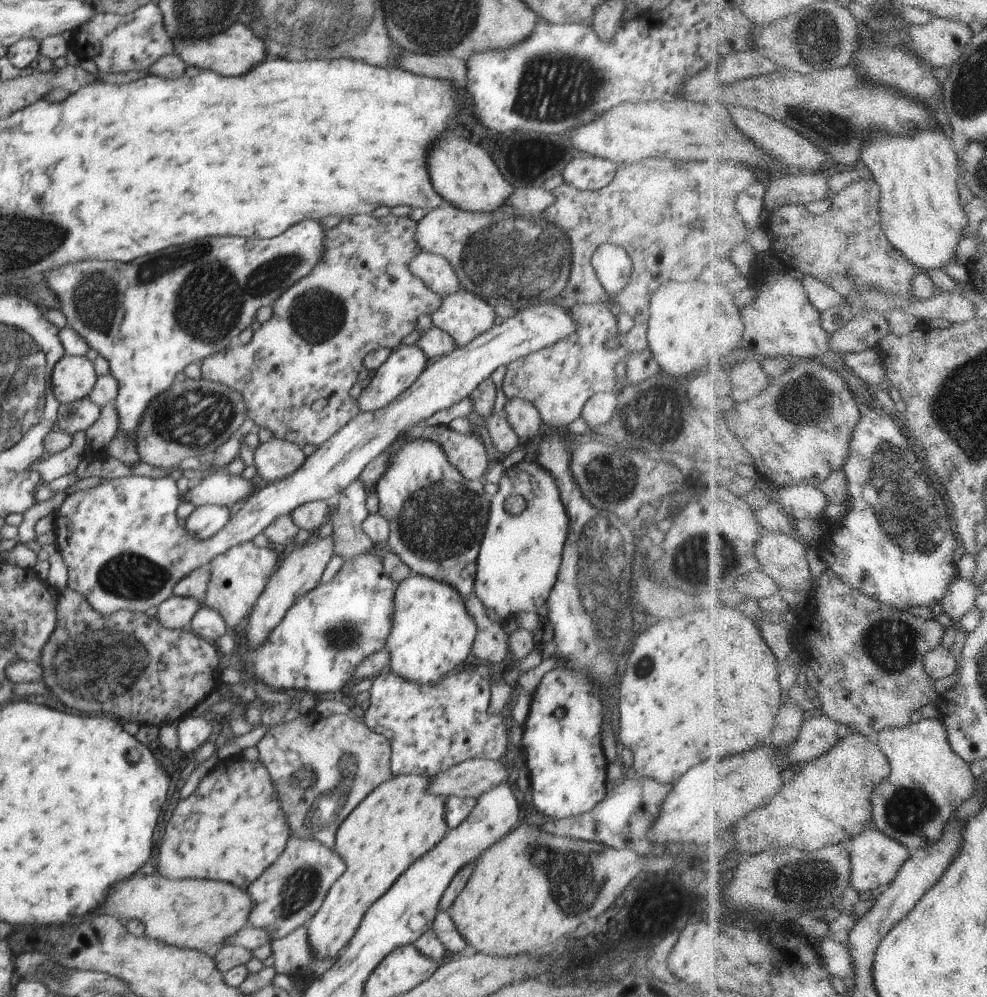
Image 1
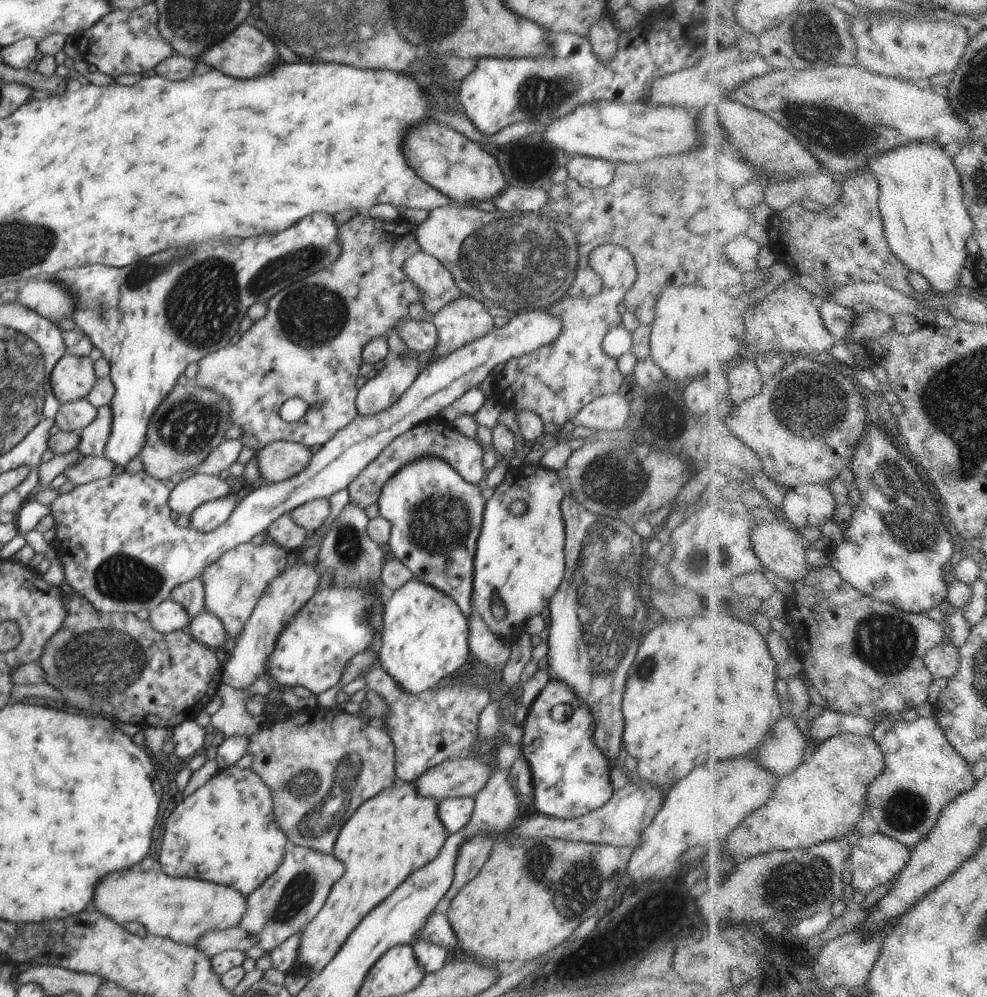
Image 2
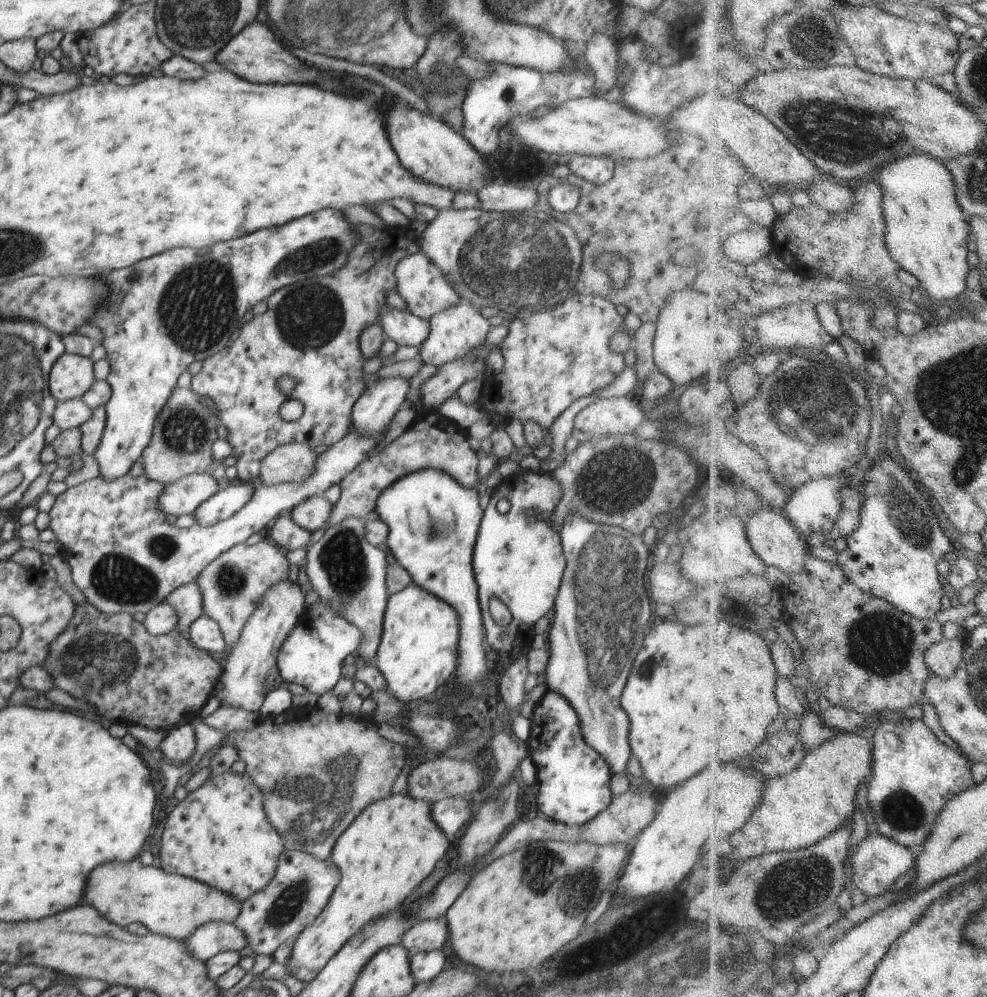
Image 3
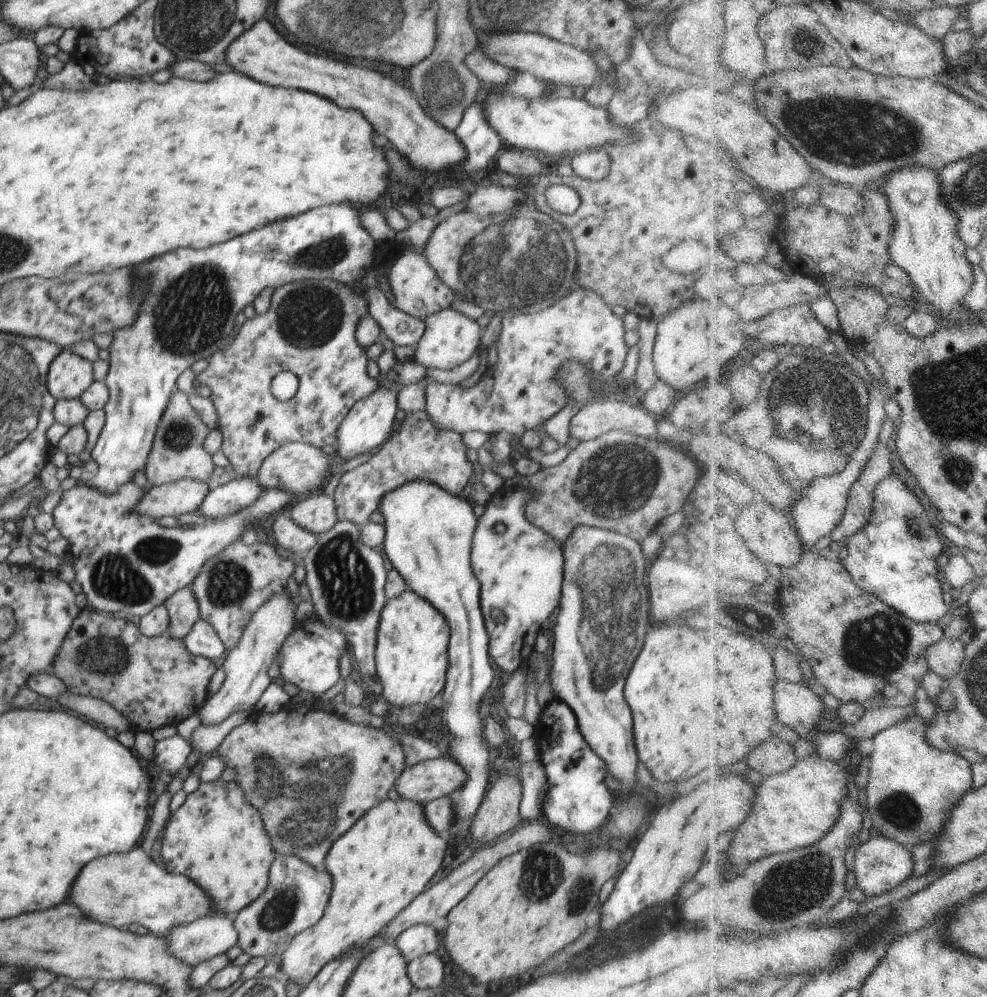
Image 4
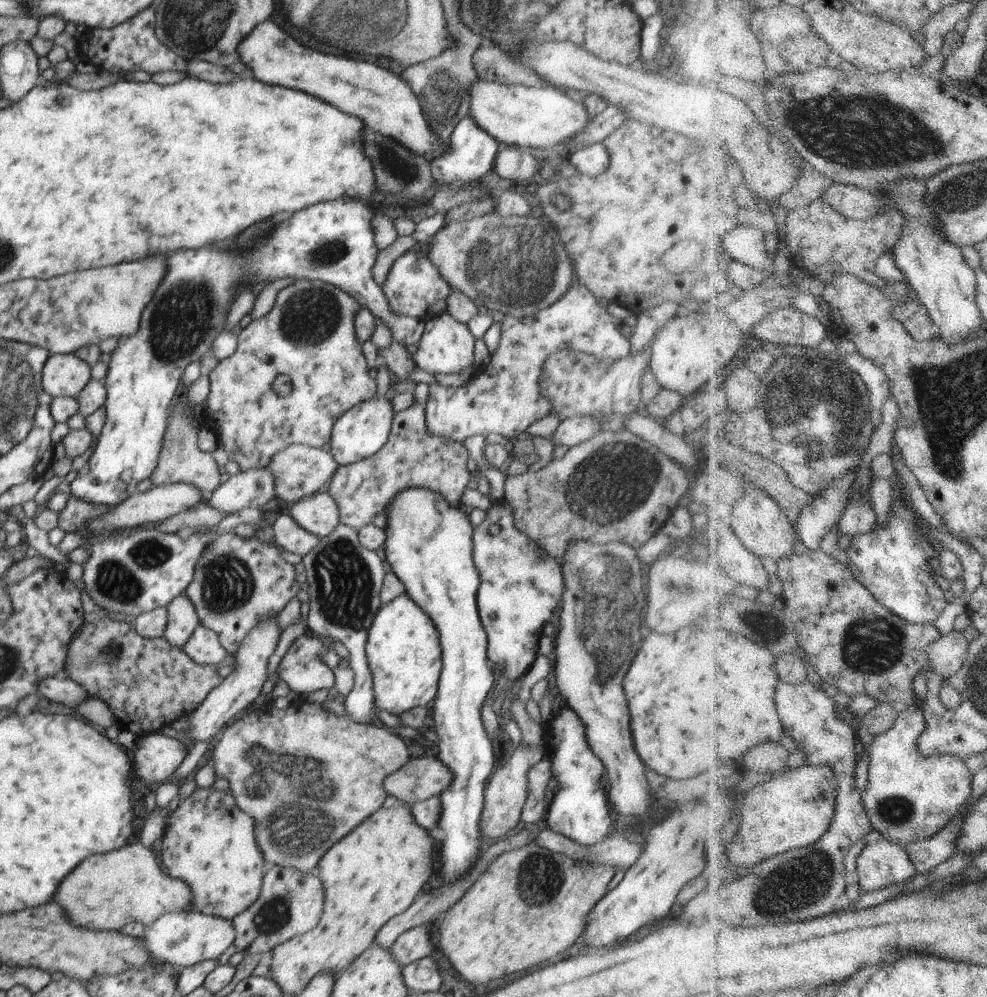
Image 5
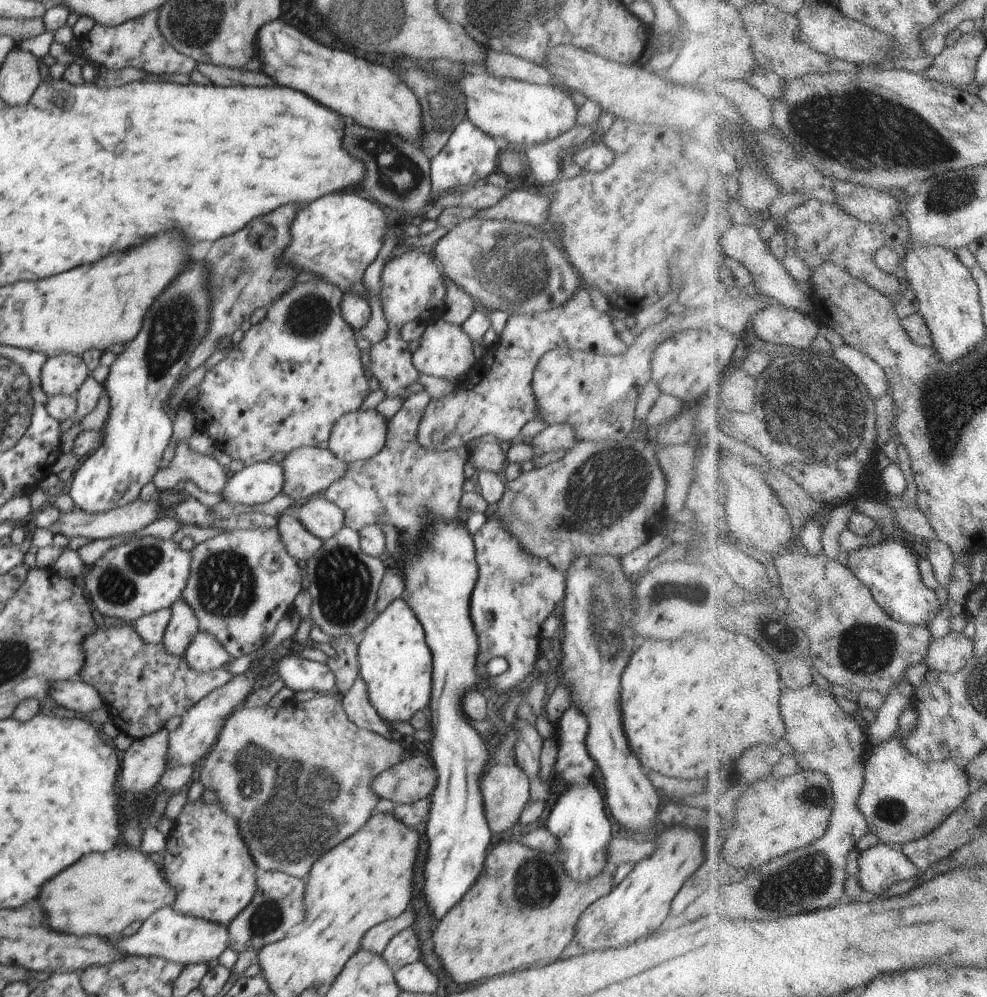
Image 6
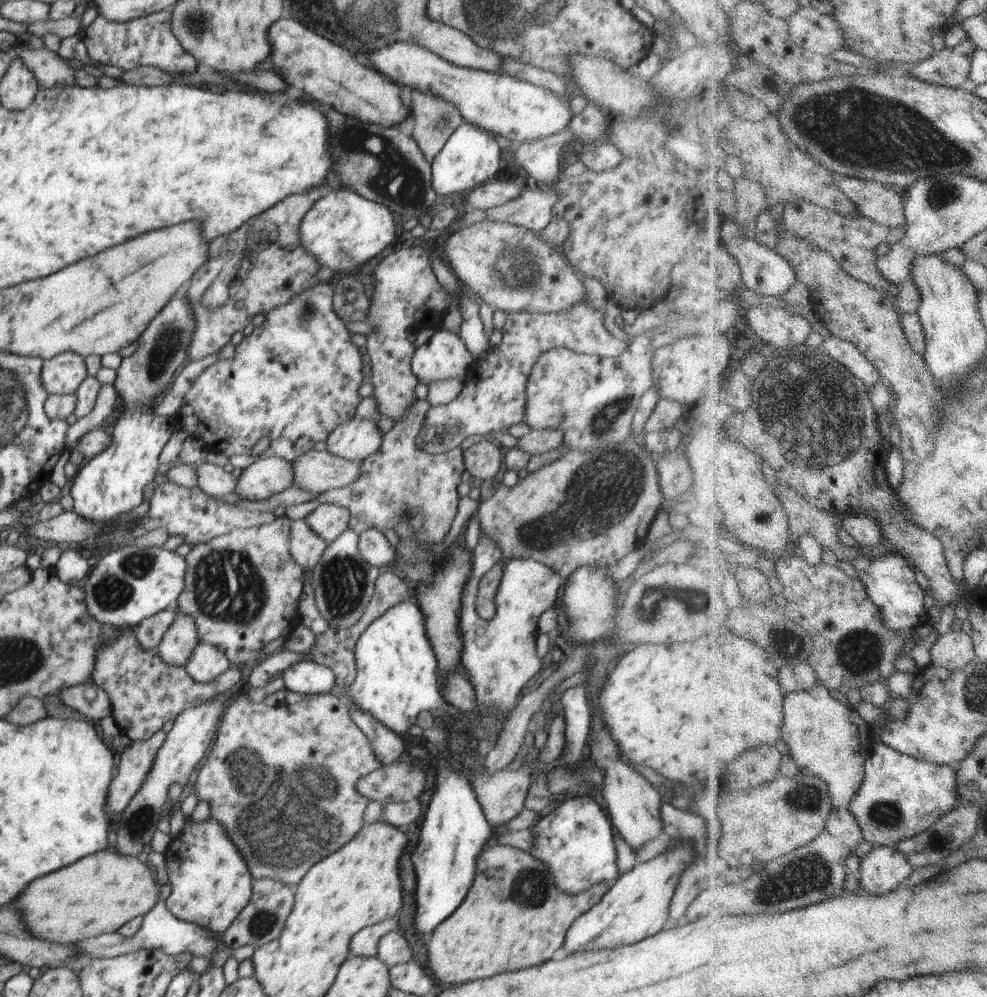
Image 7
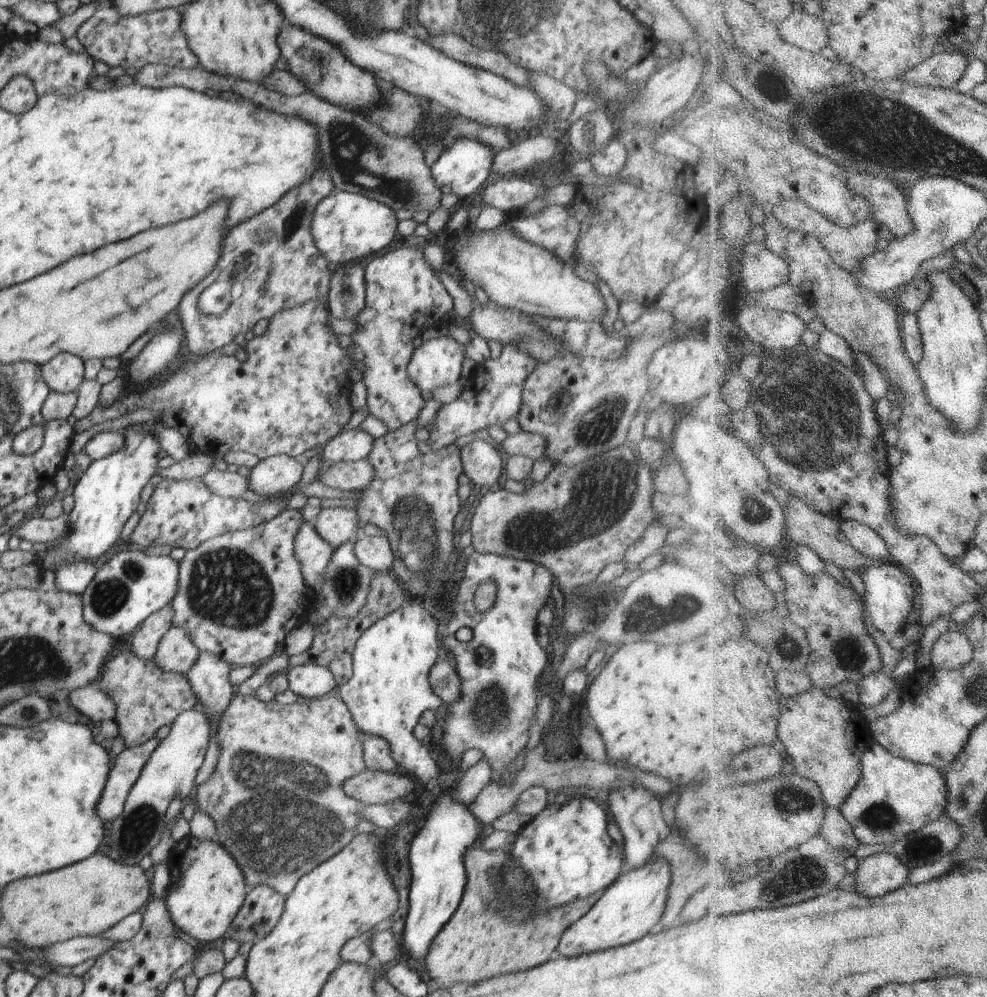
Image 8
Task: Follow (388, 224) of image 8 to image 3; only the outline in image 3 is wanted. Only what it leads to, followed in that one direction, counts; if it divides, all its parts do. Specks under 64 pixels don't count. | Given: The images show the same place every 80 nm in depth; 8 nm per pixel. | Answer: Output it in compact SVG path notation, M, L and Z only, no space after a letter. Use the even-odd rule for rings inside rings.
M324 208L322 212L316 212L316 214L310 214L310 216L304 216L298 218L294 222L288 222L280 228L270 228L270 230L260 230L260 232L254 232L250 236L244 236L244 238L236 238L236 240L230 240L230 242L220 242L220 244L214 244L210 248L202 248L202 250L194 250L194 248L174 248L174 250L168 250L164 254L158 254L158 256L152 256L148 260L142 260L140 264L134 264L130 268L122 268L122 270L114 270L110 272L108 276L100 276L100 280L104 284L108 284L108 290L110 290L110 296L100 304L100 308L94 312L92 316L93 326L98 327L98 330L102 332L102 346L106 349L106 360L110 366L110 373L108 374L108 386L110 386L111 394L110 400L105 405L106 412L106 425L104 432L102 432L102 438L100 438L100 444L94 452L94 458L98 462L98 468L100 468L100 476L102 480L116 480L116 478L122 478L126 476L135 462L140 460L139 458L144 453L144 450L148 447L152 440L152 434L154 430L154 424L158 414L162 412L162 408L168 402L168 398L175 390L180 375L188 369L190 364L195 361L207 360L210 356L214 356L229 345L236 337L242 317L245 316L248 310L252 309L258 302L269 298L276 290L283 288L284 286L295 284L296 282L307 280L308 278L316 278L316 276L330 276L332 272L336 272L338 268L342 268L350 260L350 255L354 246L356 246L356 240L358 234L354 232L352 224L344 218L345 210L335 210L334 208ZM120 290L128 290L124 294L124 298L120 300ZM388 305L380 310L379 325L386 339L394 341L398 347L420 346L430 334L428 321Z

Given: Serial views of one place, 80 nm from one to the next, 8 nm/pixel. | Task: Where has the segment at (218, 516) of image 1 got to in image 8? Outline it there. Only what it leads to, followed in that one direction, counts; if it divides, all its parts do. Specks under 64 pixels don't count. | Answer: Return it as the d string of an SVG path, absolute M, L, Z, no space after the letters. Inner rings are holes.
M272 455L260 459L246 475L249 489L260 496L278 495L281 491L290 490L300 482L304 466L294 457L288 455Z

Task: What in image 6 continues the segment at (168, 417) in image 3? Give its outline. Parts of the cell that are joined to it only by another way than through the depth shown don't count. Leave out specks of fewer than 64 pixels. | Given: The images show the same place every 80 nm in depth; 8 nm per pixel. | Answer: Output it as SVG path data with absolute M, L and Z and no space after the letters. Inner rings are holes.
M180 440L174 458L156 472L153 484L159 491L166 491L181 487L184 482L194 482L206 493L222 494L228 476L212 455L192 452L188 441Z

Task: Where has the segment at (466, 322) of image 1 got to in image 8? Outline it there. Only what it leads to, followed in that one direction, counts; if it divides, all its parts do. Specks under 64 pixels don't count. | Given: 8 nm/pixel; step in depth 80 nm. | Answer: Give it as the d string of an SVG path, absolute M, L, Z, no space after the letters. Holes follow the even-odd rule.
M440 336L423 342L415 348L412 358L407 366L408 376L419 390L434 392L435 388L446 387L447 384L454 384L460 380L462 372L462 362L464 362L464 347L453 337Z

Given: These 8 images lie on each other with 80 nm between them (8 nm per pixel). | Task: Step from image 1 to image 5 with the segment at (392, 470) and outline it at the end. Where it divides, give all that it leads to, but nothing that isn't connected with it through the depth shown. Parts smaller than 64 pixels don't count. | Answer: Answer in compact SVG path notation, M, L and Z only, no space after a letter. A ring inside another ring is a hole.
M426 488L404 489L396 500L390 502L387 512L388 527L385 529L386 543L382 551L383 559L398 579L405 586L405 593L422 612L432 620L440 640L442 652L442 668L438 678L438 690L430 706L430 718L436 722L436 758L452 770L452 784L444 792L438 794L440 800L440 818L438 830L442 832L442 840L437 846L437 857L441 867L438 877L444 882L456 880L472 870L478 862L486 838L480 829L481 816L484 808L484 790L494 768L492 744L486 735L480 720L480 710L490 688L494 684L494 667L489 663L486 646L487 636L478 616L476 594L480 585L479 573L473 562L473 527L469 516L460 507L450 506L444 496L438 492L430 492Z

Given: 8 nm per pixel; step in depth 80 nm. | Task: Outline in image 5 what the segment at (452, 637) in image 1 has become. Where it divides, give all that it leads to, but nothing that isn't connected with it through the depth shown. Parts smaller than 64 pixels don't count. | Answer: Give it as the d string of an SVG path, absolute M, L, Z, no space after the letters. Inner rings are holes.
M402 594L382 605L366 636L366 658L372 674L376 710L386 710L400 718L414 707L429 706L438 690L442 652L436 626L408 596Z

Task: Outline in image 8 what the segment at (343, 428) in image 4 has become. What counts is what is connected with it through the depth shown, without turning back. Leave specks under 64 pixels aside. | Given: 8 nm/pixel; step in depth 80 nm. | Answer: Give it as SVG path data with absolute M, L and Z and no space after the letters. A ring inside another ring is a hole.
M344 429L323 445L322 458L329 463L366 459L372 452L375 440L365 430Z

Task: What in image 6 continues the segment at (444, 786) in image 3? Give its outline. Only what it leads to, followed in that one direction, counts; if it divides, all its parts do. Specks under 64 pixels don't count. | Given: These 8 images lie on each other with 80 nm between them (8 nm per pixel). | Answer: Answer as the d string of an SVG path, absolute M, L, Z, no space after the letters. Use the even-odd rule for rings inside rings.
M414 756L380 772L370 782L379 799L408 805L427 799L436 787L436 778L432 762L426 756Z

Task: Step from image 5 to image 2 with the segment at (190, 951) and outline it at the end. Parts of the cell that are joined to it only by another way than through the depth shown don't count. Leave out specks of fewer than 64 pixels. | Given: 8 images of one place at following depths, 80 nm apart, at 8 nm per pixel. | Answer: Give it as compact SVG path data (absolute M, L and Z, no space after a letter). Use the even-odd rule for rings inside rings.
M238 926L221 931L208 931L198 940L196 948L211 959L219 952L236 949L244 952L256 944L259 944L257 936Z

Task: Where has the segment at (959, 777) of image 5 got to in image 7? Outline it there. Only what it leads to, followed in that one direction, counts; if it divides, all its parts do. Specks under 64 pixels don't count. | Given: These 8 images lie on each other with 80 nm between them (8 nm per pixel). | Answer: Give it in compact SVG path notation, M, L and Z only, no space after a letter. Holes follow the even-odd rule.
M877 743L873 754L868 758L866 781L860 792L856 794L854 802L850 804L850 810L856 814L858 822L862 824L864 840L872 842L874 846L898 848L902 842L927 832L934 824L940 823L946 815L956 811L959 808L960 798L962 794L960 794L958 770L952 766L920 760L902 754L888 744Z

